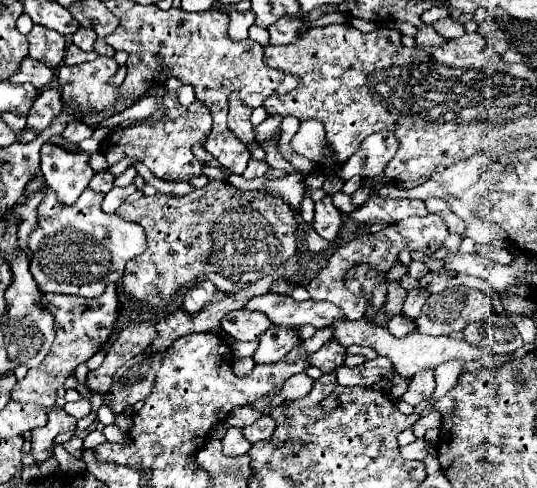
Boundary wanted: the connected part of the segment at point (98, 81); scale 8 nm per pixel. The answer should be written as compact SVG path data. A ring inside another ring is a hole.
M103 56L79 66L61 66L57 84L61 86L62 102L78 107L81 116L89 110L105 111L114 106L117 86L111 86L109 80L117 68L113 58Z

